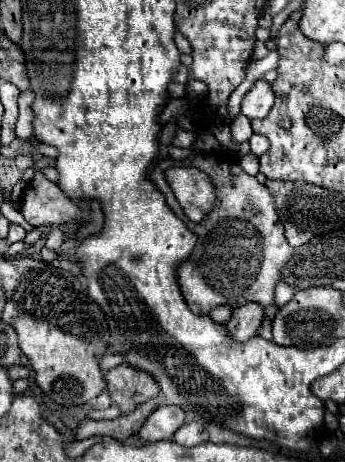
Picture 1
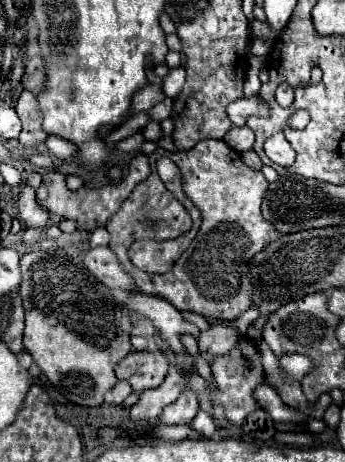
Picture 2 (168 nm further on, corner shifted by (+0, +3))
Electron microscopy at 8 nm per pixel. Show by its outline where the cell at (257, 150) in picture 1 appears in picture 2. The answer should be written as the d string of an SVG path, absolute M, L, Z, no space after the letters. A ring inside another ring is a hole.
M233 125L231 131L225 135L225 143L237 151L249 151L253 149L255 143L255 135L249 127L237 127Z

